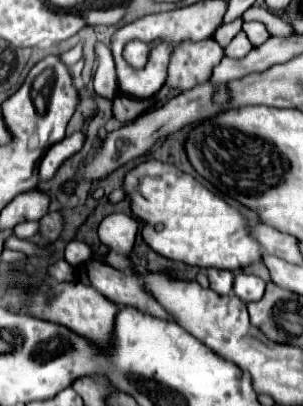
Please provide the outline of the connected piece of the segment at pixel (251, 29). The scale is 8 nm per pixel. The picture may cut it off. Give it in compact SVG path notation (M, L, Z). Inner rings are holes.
M245 22L243 31L249 36L253 46L261 46L269 38L269 32L267 32L267 28L261 22Z

